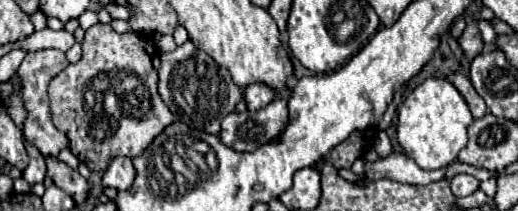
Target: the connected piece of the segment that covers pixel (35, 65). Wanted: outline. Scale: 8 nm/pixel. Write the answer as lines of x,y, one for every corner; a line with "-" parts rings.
43,49
43,51
33,51
27,53
21,67
17,69
17,73
21,75
23,81
23,101
27,107
27,121
25,121
25,137
29,143
33,143
43,155
57,155
61,149
65,149
69,145
65,133
57,131
51,123
51,113
49,113
49,99
47,99
47,85
49,81
61,73
65,67
69,65
69,61
65,59
63,51
57,49

